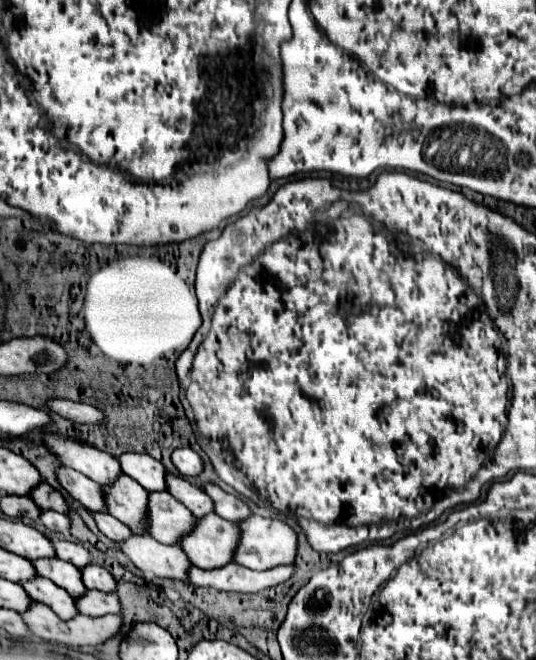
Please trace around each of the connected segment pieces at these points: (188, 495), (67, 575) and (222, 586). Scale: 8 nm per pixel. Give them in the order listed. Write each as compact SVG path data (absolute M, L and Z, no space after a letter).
M167 473L165 475L165 485L167 485L167 493L171 493L179 503L183 503L193 513L193 517L199 519L199 517L213 511L213 503L201 491L201 487L189 483L187 479L177 477L173 473Z
M57 557L35 559L33 567L39 577L47 577L55 585L61 585L71 597L81 597L81 593L87 591L81 581L81 571L67 561L61 561Z
M237 563L223 565L219 569L189 569L189 583L195 587L211 587L217 591L237 591L237 593L257 593L267 587L275 587L293 575L293 565L273 567L267 571L251 571Z

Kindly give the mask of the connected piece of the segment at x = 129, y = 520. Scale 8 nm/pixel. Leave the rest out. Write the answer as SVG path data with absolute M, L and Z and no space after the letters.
M119 475L113 483L103 485L101 493L109 515L125 523L137 535L143 535L145 513L147 513L147 491L137 485L131 477Z

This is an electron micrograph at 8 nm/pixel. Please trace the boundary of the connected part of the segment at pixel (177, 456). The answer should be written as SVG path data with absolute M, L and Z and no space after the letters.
M175 449L171 459L183 477L193 477L193 475L199 475L203 471L201 457L193 449Z

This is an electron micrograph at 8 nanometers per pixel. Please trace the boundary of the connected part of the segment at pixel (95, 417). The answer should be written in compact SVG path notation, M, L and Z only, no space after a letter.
M49 399L47 407L53 413L59 413L61 417L69 419L69 421L77 421L77 423L99 423L103 413L91 405L85 403L75 403L69 399Z

